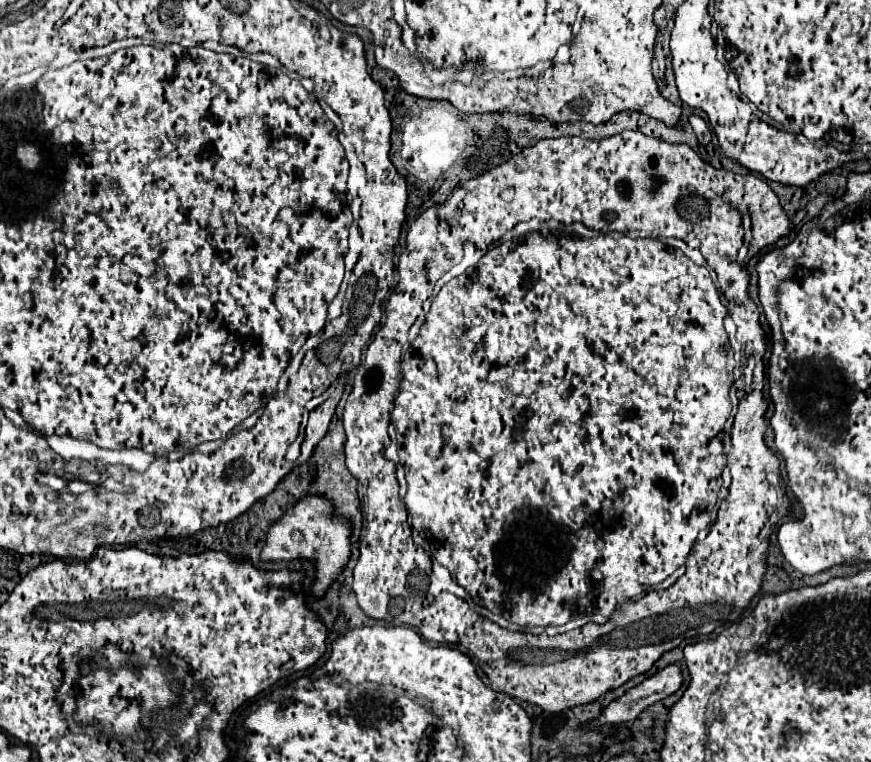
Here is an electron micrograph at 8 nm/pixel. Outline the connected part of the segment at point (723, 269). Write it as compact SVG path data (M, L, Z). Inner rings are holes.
M621 131L621 133L617 133L617 135L613 135L613 137L609 137L609 139L603 139L603 141L589 141L589 139L581 139L581 137L559 137L559 139L543 139L543 141L539 141L539 143L537 143L537 145L533 145L533 147L527 147L527 148L525 148L525 149L523 149L523 151L521 151L521 152L520 152L520 153L519 153L519 155L517 155L517 157L513 157L513 159L511 159L511 161L507 161L507 163L503 163L503 165L499 165L499 167L495 167L495 169L491 169L491 171L485 171L485 173L483 173L483 175L479 175L479 177L475 177L475 179L470 179L470 180L469 180L469 181L467 181L467 182L466 182L466 183L464 183L464 184L463 184L463 185L461 185L461 186L460 186L460 187L458 187L458 188L456 188L456 189L455 189L455 190L454 190L454 191L453 191L453 192L452 192L452 193L451 193L451 194L450 194L450 195L449 195L449 199L446 199L446 201L445 201L445 203L441 203L441 205L433 205L433 207L431 207L431 209L429 209L429 211L425 211L425 213L423 213L423 215L421 215L421 217L417 217L417 219L415 219L415 223L413 223L413 225L411 225L411 227L409 227L409 233L407 233L407 245L405 245L405 251L403 251L403 253L401 253L401 257L399 257L399 283L397 283L397 287L395 287L395 289L393 289L393 293L391 293L391 295L389 295L389 299L387 299L387 303L385 303L385 321L383 321L383 325L381 325L381 329L379 329L379 331L377 331L377 333L375 333L375 337L373 337L373 341L371 341L371 345L369 345L369 347L367 347L367 351L365 351L365 355L363 355L363 361L361 361L361 363L359 363L359 367L357 367L357 369L355 369L355 377L353 377L353 389L351 389L351 393L349 393L349 397L347 397L347 405L345 405L345 411L343 411L343 425L345 425L345 433L347 433L347 441L345 441L345 455L347 455L347 467L349 467L349 471L351 471L351 475L353 475L353 477L355 477L355 479L357 479L357 481L359 481L359 487L357 487L357 491L359 491L359 501L361 501L361 511L363 511L363 519L365 519L365 523L363 523L363 531L361 531L361 537L359 537L359 553L361 553L361 555L359 555L359 559L357 559L357 565L355 565L355 569L353 569L353 591L355 591L355 595L357 595L357 603L359 603L359 607L361 607L361 609L363 609L363 611L365 611L365 613L367 613L367 615L369 615L369 617L373 617L373 619L383 619L383 621L389 621L389 623L395 623L395 625L409 625L409 627L413 627L413 629L417 629L417 631L419 631L419 633L421 633L421 635L423 635L423 637L425 637L425 639L427 639L427 641L435 641L435 643L445 643L445 645L455 645L455 647L459 647L459 649L461 649L461 651L465 651L465 653L467 653L467 655L471 655L471 657L473 657L473 659L475 659L475 661L479 661L479 667L481 667L481 669L483 669L483 671L485 671L485 675L487 675L487 677L489 677L489 681L491 681L491 685L493 685L493 689L497 689L497 691L501 691L501 693L507 693L507 695L509 695L509 697L513 697L513 699L517 699L517 701L527 701L527 703L533 703L533 705L539 705L539 707L541 707L541 709L543 709L543 711L549 711L549 713L559 713L559 711L563 711L563 709L571 709L571 707L577 707L577 705L585 705L585 703L593 703L593 701L595 701L595 699L599 699L599 697L601 697L601 695L605 695L605 693L607 693L607 691L611 691L611 689L617 689L617 687L621 687L621 685L625 685L625 683L627 683L627 681L629 681L629 679L633 679L633 677L637 677L637 675L641 675L641 673L647 673L647 671L649 671L649 669L651 669L651 667L653 667L653 663L655 663L655 661L657 661L657 659L659 659L659 657L661 657L661 655L663 655L663 653L667 653L667 651L671 651L671 649L675 649L675 647L677 647L677 645L679 645L679 643L681 643L681 641L683 641L683 639L691 639L691 637L695 637L695 635L711 635L711 633L713 633L713 631L715 631L715 629L717 629L717 627L719 627L719 629L723 629L723 627L729 627L729 625L731 625L731 623L735 623L735 621L739 621L739 619L741 619L741 615L743 615L743 611L745 611L745 609L747 609L747 605L749 605L749 603L751 603L751 599L753 599L753 597L755 597L755 595L757 595L757 593L759 593L759 589L761 589L761 585L763 585L763 573L765 573L765 571L767 571L767 547L769 547L769 541L767 541L767 539L765 539L765 537L759 537L759 533L761 533L761 529L763 529L763 525L765 525L765 523L767 523L767 521L769 521L769 511L770 511L770 510L769 510L769 509L770 509L770 508L772 508L772 507L774 507L774 505L772 505L772 504L775 504L775 502L776 502L776 499L777 499L777 491L776 491L776 488L775 488L775 487L773 487L773 486L771 486L771 485L769 485L769 484L768 484L768 483L767 483L767 481L766 481L766 479L781 479L781 471L779 471L779 459L777 459L777 457L775 457L775 453L771 453L771 449L769 449L769 447L767 447L767 445L765 445L765 435L763 435L763 433L765 433L765 409L767 409L767 407L768 407L768 404L767 404L767 401L766 401L766 400L765 400L765 399L764 399L764 398L763 398L763 393L762 393L762 389L763 389L763 385L761 385L761 383L764 383L764 380L765 380L765 371L764 371L764 370L765 370L765 365L764 365L764 362L763 362L763 360L764 360L764 357L765 357L765 354L766 354L766 340L767 340L767 339L766 339L766 338L765 338L765 337L766 337L766 336L765 336L765 333L764 333L764 331L763 331L763 329L762 329L762 327L761 327L761 324L760 324L760 322L759 322L759 312L758 312L758 309L757 309L757 308L755 308L755 304L754 304L754 303L753 303L753 302L751 302L751 301L750 301L750 298L749 298L749 296L748 296L748 284L749 284L749 276L748 276L748 274L747 274L747 273L746 273L746 271L744 271L744 269L743 269L743 268L742 268L742 267L741 267L741 265L740 265L740 264L739 264L739 263L738 263L738 262L737 262L737 256L738 256L738 253L739 253L739 249L741 249L741 245L743 245L743 215L741 215L741 211L743 211L743 209L747 209L747 213L749 213L749 215L751 215L751 221L753 221L753 227L754 227L754 232L755 232L755 233L757 233L757 232L759 232L759 241L760 241L760 251L761 251L761 250L763 250L763 249L764 249L764 248L766 248L766 247L767 247L767 246L770 246L770 245L773 245L773 243L775 243L775 241L777 241L777 239L781 239L781 237L787 237L787 235L789 235L789 217L787 217L787 213L785 213L785 211L783 211L783 207L781 207L781 203L779 203L779 197L777 197L777 195L775 195L775 193L773 193L773 189L771 189L771 187L769 187L769 185L767 185L767 183L765 183L765 181L763 181L763 179L759 179L759 177L755 177L755 175L737 175L737 173L733 173L733 171L725 171L725 169L713 169L713 167L711 167L711 165L709 165L709 163L703 163L703 161L701 161L701 157L699 157L699 155L697 155L697 153L695 153L695 151L693 151L693 149L691 149L691 147L687 147L687 145L671 145L671 143L665 143L665 141L659 141L659 139L653 139L653 137L647 137L647 135L643 135L643 133L639 133L639 131ZM533 217L537 217L537 219L541 219L541 220L539 220L539 221L540 221L540 222L541 222L541 227L542 227L542 231L541 231L541 233L539 233L539 231L535 231L535 233L531 233L531 232L530 232L530 233L527 233L527 235L523 235L523 237L519 237L519 240L516 240L516 239L513 239L513 238L514 238L514 231L515 231L515 229L514 229L514 228L515 228L515 227L516 227L516 225L517 225L517 223L521 223L521 221L530 221L530 220L531 220L531 219L533 219ZM455 265L467 265L467 269L465 269L465 267L463 267L463 273L459 273L459 275L455 275L455 277L451 277L451 279L449 279L449 281L447 281L447 285L445 285L445 284L446 284L446 283L443 283L443 285L441 285L441 287L439 287L439 289L437 289L437 283L439 283L439 279L441 279L441 277L443 277L443 275L445 275L445 273L449 273L449 271L451 271L451 269L453 269L453 267L455 267ZM718 288L720 288L720 293L721 293L721 296L724 296L724 297L725 297L725 296L726 296L726 297L725 297L725 299L726 299L726 300L727 300L727 301L728 301L728 305L727 305L727 306L726 306L726 307L725 307L725 305L724 305L724 303L723 303L723 302L722 302L722 300L721 300L721 298L720 298L720 295L719 295L719 290L718 290ZM738 339L755 339L755 343L754 343L754 359L755 359L755 360L756 360L756 362L757 362L757 364L756 364L756 365L755 365L755 369L754 369L754 371L753 371L753 373L755 373L755 377L757 377L757 379L755 379L755 387L753 387L753 389L751 389L751 391L745 391L745 393L743 393L743 391L737 391L737 393L735 393L735 395L737 395L737 397L735 397L735 399L737 399L737 401L733 401L733 405L735 405L735 407L733 407L733 431L731 431L731 451L729 451L729 455L727 455L727 457L725 457L725 453L723 453L723 441L721 441L721 439L723 439L723 437L721 437L721 435L723 435L723 427L725 427L725 421L727 421L727 419L729 419L729 413L731 413L731 401L729 401L729 389L731 389L731 385L733 385L733 377L734 377L734 382L737 382L737 383L738 383L738 382L740 382L740 383L741 383L741 380L742 380L742 379L743 379L743 370L744 370L744 368L745 368L745 366L746 366L746 365L747 365L747 356L746 356L746 353L745 353L745 350L744 350L744 348L745 348L745 346L746 346L746 343L745 343L745 345L742 345L742 343L741 343L741 342L740 342L740 341L739 341L739 340L738 340ZM389 423L393 423L393 425L395 425L395 431L397 431L397 447L399 447L399 463L401 463L401 465L403 465L403 467L405 467L405 479L407 479L407 495L405 495L405 497L403 497L403 499L401 499L401 497L399 497L399 483L397 483L397 479L395 479L395 463L393 463L393 461L387 461L387 459L385 459L385 457L383 457L383 455L381 455L381 447L385 447L385 446L388 446L388 445L389 445L389 444L390 444L390 441L391 441L391 440L390 440L390 436L389 436L389 433L388 433L388 431L387 431L387 430L388 430L388 428L387 428L387 425L389 425ZM725 465L729 465L729 469L730 469L730 474L731 474L731 478L732 478L732 481L731 481L731 484L730 484L730 486L729 486L729 489L728 489L728 491L729 491L729 493L728 493L728 496L727 496L727 497L726 497L726 499L724 499L724 500L723 500L723 501L722 501L722 502L721 502L721 505L720 505L720 507L719 507L719 509L718 509L718 512L717 512L717 518L716 518L716 520L715 520L715 522L714 522L714 524L713 524L713 525L711 525L711 529L709 529L709 527L707 527L707 525L709 525L709 521L711 521L711 511L713 511L713 507L715 507L715 503L717 503L717 493L719 493L719 489L721 489L721 483L723 483L723 481L721 481L721 471L723 471L723 467L725 467ZM761 501L770 501L770 506L766 506L766 505L761 505ZM697 535L698 535L698 538L702 538L702 539L705 539L705 541L701 541L701 543L697 543L697 545L695 545L695 547L693 547L693 546L694 546L694 544L695 544L695 543L696 543L696 541L697 541ZM652 585L655 585L655 586L654 586L654 588L655 588L655 589L665 589L665 588L668 588L668 587L669 587L669 589L665 589L665 591L663 591L663 593L657 593L657 591L649 591L649 593L647 593L647 595L645 595L645 597L641 597L641 599L639 599L639 601L629 601L629 599L631 599L631 597L639 597L639 595L641 595L641 593L645 593L645 591L647 591L647 588L648 588L648 587L650 587L650 586L652 586ZM466 591L467 591L467 593L469 593L469 595L471 595L471 599L473 599L473 601L475 601L475 603L477 603L477 605L483 605L483 607L487 607L487 609L489 609L489 611L493 611L493 613L501 613L501 615L505 615L505 619L507 619L507 621L509 621L509 623L515 623L515 625L519 625L519 627L525 627L525 629L531 629L531 627L547 627L547 625L565 625L565 623L567 623L567 621L571 621L571 619L575 619L575 617L589 617L589 615L597 615L597 613L599 613L599 615L605 615L605 617L609 617L609 615L611 615L611 613L613 613L613 611L615 611L615 607L617 607L617 605L621 605L621 603L623 603L623 607L619 607L619 609L617 609L617 611L615 611L615 613L613 613L613 619L609 619L609 621L607 621L607 623L603 623L603 625L597 625L597 623L587 623L587 625L583 625L583 627L581 627L581 629L573 629L573 631L569 631L569 633L561 633L561 635L555 635L555 637L549 637L549 635L547 635L547 633L543 633L543 635L539 635L539 637L535 637L535 635L529 635L529 637L527 637L527 635L525 635L525 633L515 633L515 631L509 631L509 629L501 629L501 627L499 627L499 625L495 625L495 623L491 623L491 627L489 627L489 621L485 621L485 619L483 619L483 617L479 617L479 615L477 615L477 613L473 613L473 611L471 611L471 609L469 609L469 605L467 605L467 603L465 603L465 601L463 601L463 600L466 600L466 602L470 602L470 598L469 598L469 597L470 597L470 596L469 596L469 595L468 595L468 594L467 594L467 593L466 593Z

